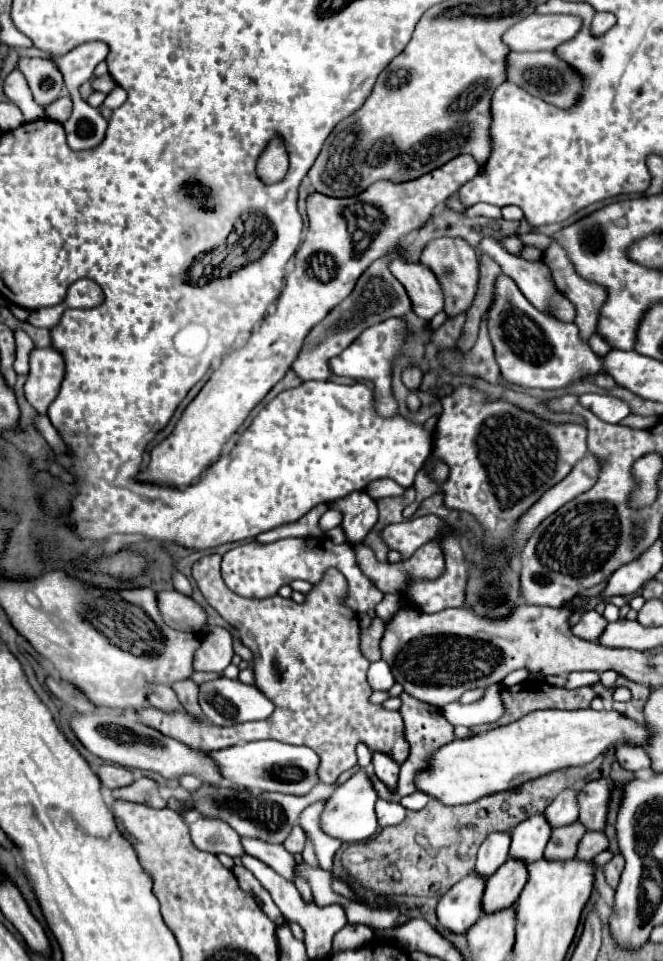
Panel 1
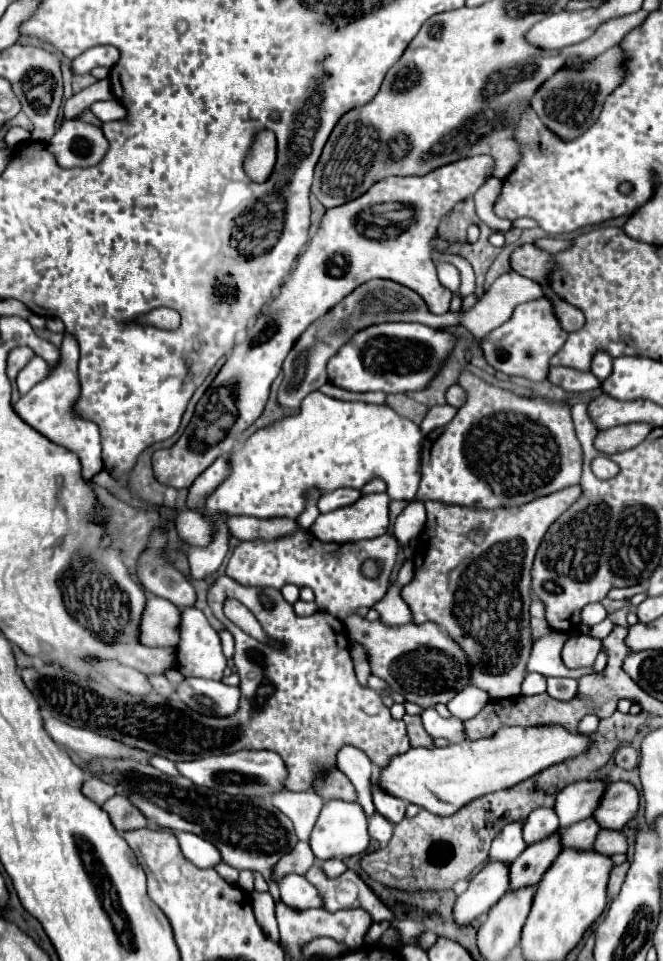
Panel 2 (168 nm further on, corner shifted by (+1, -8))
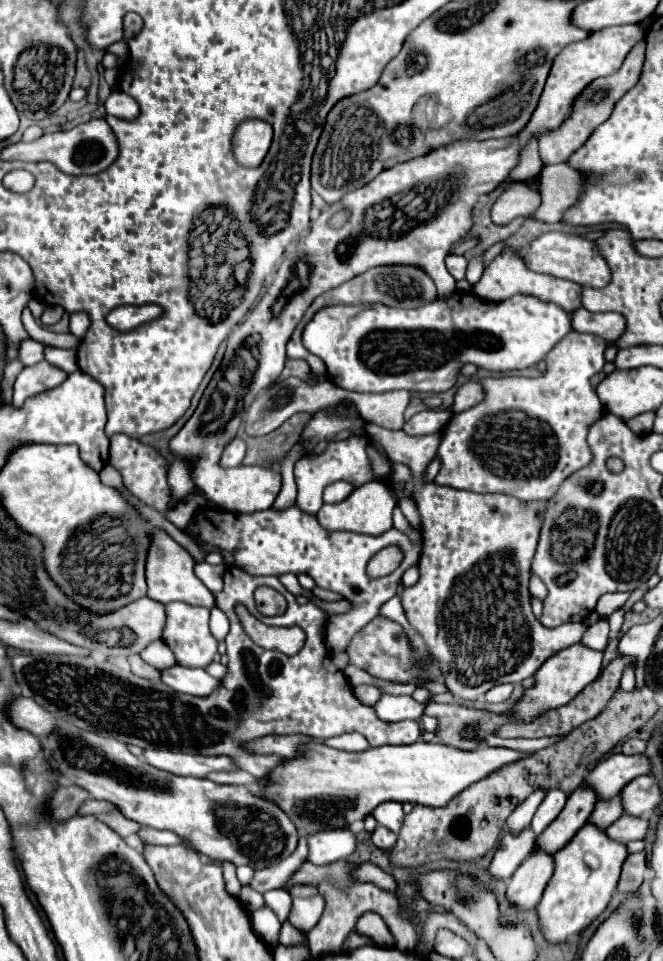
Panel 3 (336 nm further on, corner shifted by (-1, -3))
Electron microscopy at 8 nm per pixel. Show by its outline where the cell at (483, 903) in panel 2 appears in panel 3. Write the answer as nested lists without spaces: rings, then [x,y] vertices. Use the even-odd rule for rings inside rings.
[[[525,828],[525,832],[519,834],[505,832],[495,858],[489,864],[489,872],[495,878],[507,880],[517,870],[517,866],[535,850],[535,838],[537,834],[533,834],[531,828]]]

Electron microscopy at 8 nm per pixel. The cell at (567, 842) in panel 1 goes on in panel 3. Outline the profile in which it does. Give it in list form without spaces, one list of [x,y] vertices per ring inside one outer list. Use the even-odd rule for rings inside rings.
[[[617,794],[617,796],[609,798],[609,800],[599,800],[599,802],[595,804],[595,810],[593,810],[589,822],[593,822],[595,826],[599,826],[599,828],[605,830],[605,828],[611,826],[621,814],[623,814],[623,802],[621,802],[621,796]]]

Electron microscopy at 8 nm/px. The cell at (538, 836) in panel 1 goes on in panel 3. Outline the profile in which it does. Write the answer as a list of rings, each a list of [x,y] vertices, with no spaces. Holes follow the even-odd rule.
[[[549,790],[545,800],[541,802],[541,806],[537,808],[535,816],[533,816],[533,822],[531,822],[531,828],[535,834],[541,834],[557,816],[559,812],[565,808],[565,802],[567,802],[567,796],[565,792],[561,790]]]

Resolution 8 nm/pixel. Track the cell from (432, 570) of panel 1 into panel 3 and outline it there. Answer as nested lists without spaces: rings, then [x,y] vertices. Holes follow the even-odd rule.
[[[367,424],[365,432],[367,436],[371,436],[375,444],[383,446],[385,454],[393,462],[405,464],[413,472],[413,480],[415,480],[413,500],[419,508],[421,522],[423,522],[423,554],[419,560],[419,582],[401,592],[401,602],[409,624],[421,634],[429,656],[441,668],[441,676],[447,690],[455,698],[475,702],[475,698],[483,696],[493,686],[499,686],[505,682],[511,682],[511,684],[523,682],[525,678],[533,676],[549,656],[553,656],[563,648],[569,648],[571,644],[577,644],[583,638],[587,624],[561,624],[557,630],[549,630],[541,626],[531,612],[527,584],[529,584],[531,560],[537,548],[537,538],[541,528],[541,512],[545,510],[547,500],[521,502],[505,494],[473,494],[467,490],[453,490],[447,486],[439,486],[435,482],[425,482],[423,476],[425,476],[427,464],[437,456],[437,448],[441,444],[439,432],[429,436],[407,436],[403,430],[393,432],[377,424]],[[445,622],[447,622],[447,644],[435,644],[439,626]]]

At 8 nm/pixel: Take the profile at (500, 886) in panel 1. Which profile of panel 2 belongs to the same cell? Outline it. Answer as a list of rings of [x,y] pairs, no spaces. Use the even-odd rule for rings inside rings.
[[[557,833],[551,837],[529,845],[511,865],[509,865],[509,889],[519,887],[531,887],[537,885],[541,875],[547,871],[547,867],[555,861],[559,855],[561,845]]]

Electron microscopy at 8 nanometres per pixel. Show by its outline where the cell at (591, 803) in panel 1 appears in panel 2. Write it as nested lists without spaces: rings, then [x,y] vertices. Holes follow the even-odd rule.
[[[615,781],[607,785],[607,793],[603,793],[603,801],[599,809],[593,813],[595,821],[599,821],[601,829],[619,831],[627,821],[631,821],[639,807],[639,793],[627,781]]]

